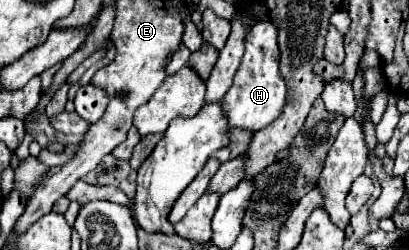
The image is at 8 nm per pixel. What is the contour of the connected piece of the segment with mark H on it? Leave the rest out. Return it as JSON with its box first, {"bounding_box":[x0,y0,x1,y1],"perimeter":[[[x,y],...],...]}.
{"bounding_box":[222,21,288,131],"perimeter":[[[270,21],[256,23],[246,37],[246,53],[236,71],[234,83],[222,99],[230,127],[242,127],[250,131],[264,129],[282,113],[286,89],[288,87],[284,85],[284,77],[280,75],[280,49],[276,27]]]}

